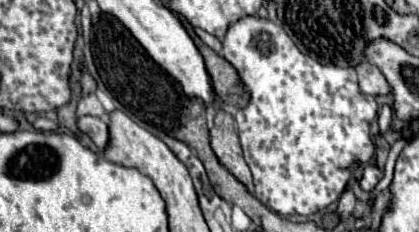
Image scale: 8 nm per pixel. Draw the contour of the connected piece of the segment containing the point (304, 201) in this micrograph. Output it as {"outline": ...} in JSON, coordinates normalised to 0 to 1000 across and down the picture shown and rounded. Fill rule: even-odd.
{"outline":[[[589,69],[542,129],[532,250],[566,302],[594,397],[594,448],[575,466],[585,517],[561,526],[585,698],[604,750],[609,845],[671,931],[742,931],[804,871],[838,767],[838,716],[847,698],[881,698],[895,655],[881,534],[900,500],[900,440],[895,414],[866,414],[857,397],[847,293],[761,276],[704,198],[671,112],[618,69]]]}

